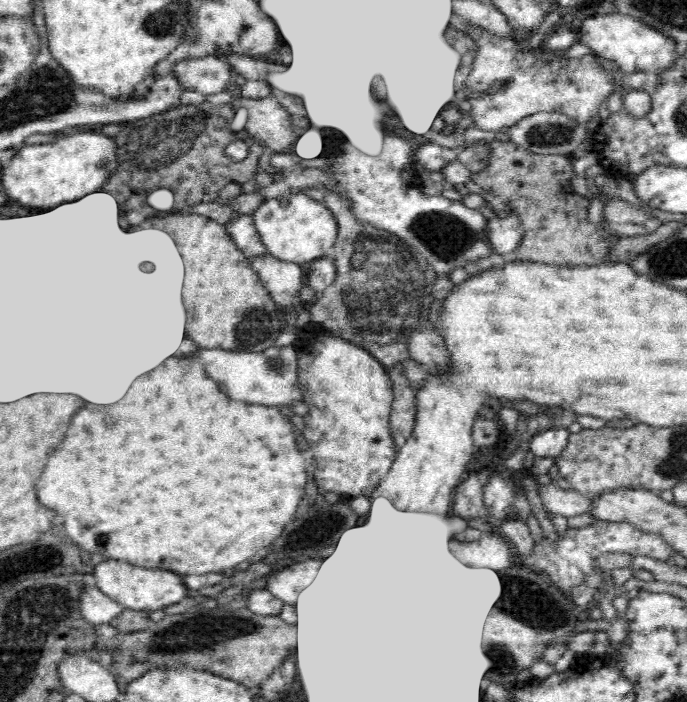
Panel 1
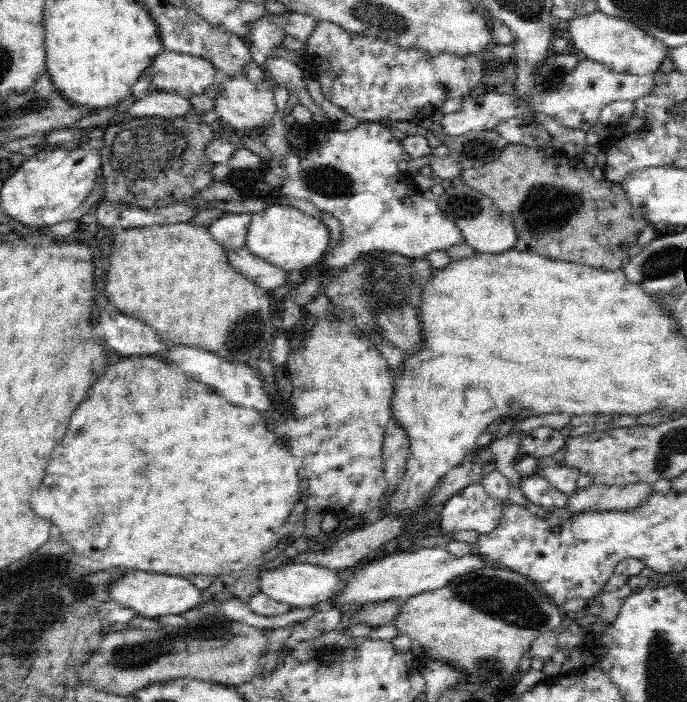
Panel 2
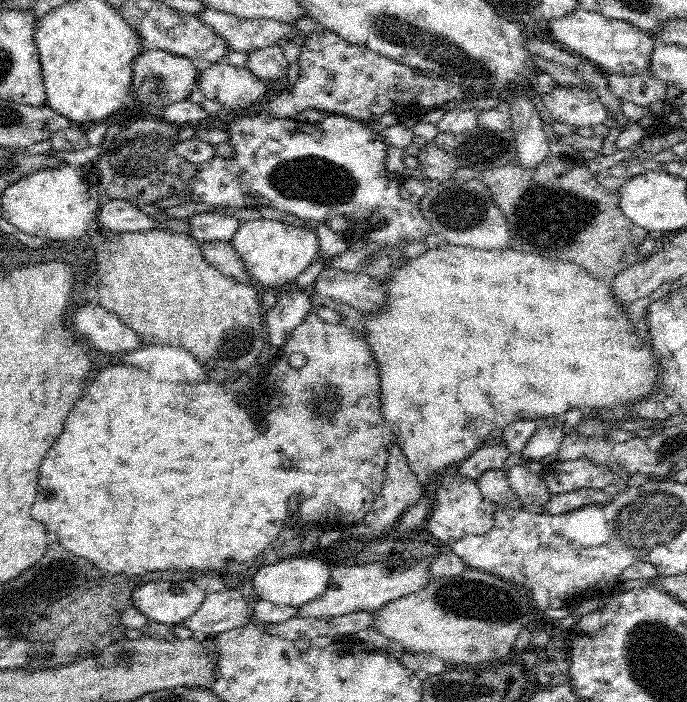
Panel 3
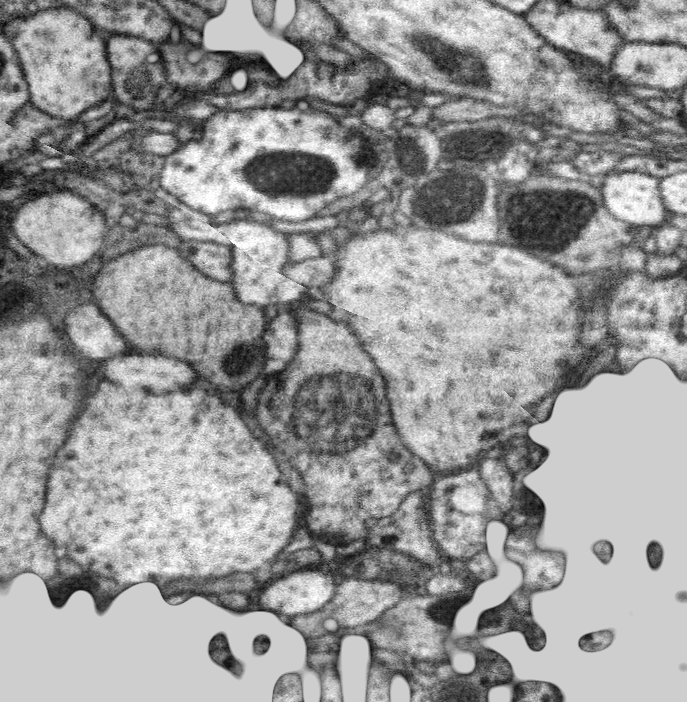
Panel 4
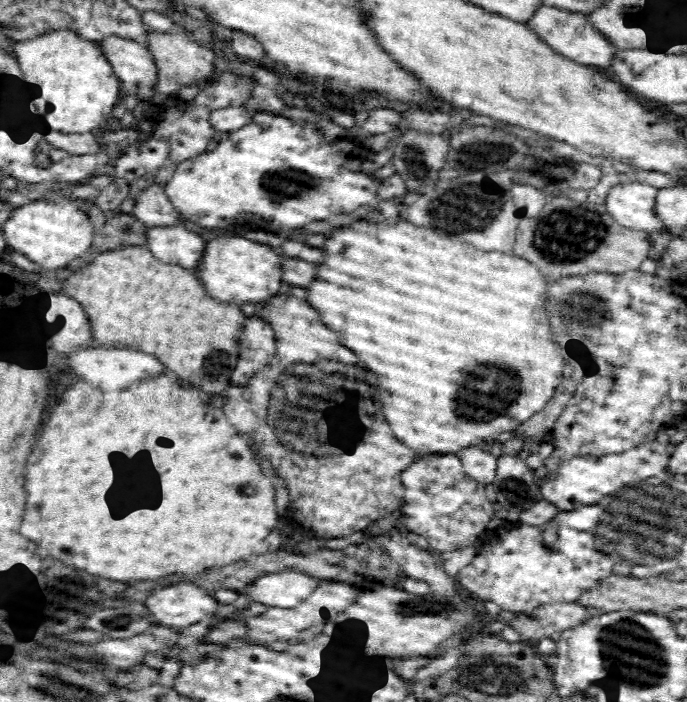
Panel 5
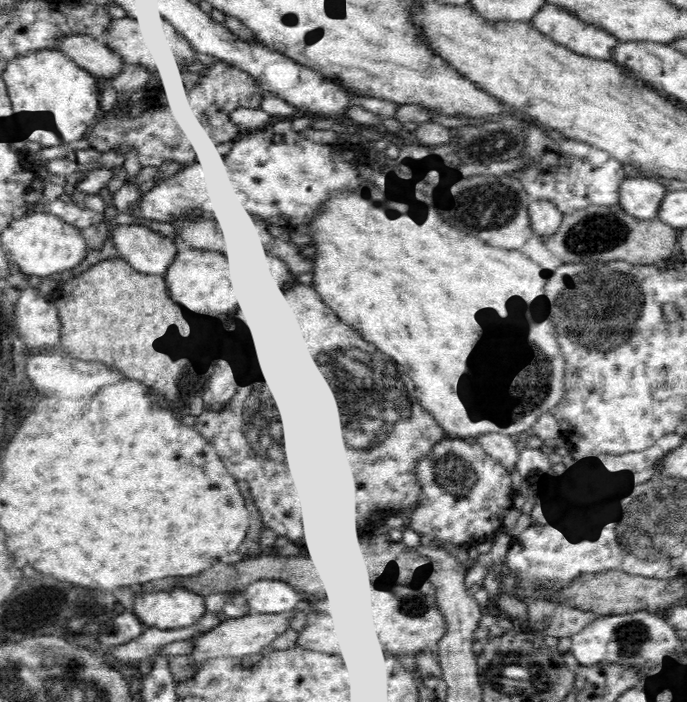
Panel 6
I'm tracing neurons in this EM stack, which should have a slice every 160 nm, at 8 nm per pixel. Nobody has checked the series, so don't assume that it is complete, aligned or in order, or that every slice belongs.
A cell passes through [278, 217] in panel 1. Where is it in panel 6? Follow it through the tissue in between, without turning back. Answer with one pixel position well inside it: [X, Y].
[208, 282]

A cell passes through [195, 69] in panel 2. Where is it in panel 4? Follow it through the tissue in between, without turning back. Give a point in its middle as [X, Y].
[139, 71]

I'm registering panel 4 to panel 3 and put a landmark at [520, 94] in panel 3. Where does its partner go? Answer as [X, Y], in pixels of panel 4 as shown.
[507, 86]

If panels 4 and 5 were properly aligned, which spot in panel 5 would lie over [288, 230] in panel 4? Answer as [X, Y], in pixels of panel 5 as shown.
[301, 238]

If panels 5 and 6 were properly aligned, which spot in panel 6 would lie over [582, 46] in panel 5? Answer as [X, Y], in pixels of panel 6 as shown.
[602, 40]

